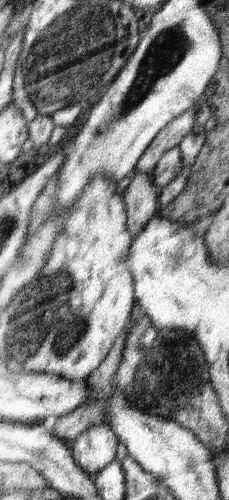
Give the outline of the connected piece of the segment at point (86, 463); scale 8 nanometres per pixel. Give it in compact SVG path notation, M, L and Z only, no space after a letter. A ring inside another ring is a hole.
M108 425L92 426L82 432L73 442L72 459L94 476L113 459L119 440Z

